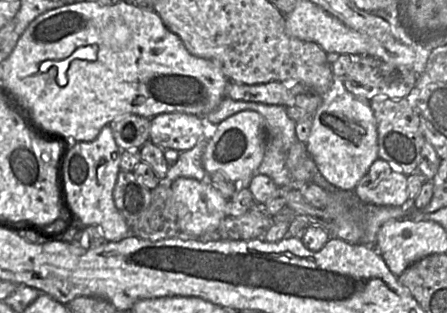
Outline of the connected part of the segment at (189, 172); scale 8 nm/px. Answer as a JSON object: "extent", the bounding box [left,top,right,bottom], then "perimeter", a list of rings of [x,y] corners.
{"extent":[161,136,208,186],"perimeter":[[[203,136],[192,149],[180,152],[177,161],[169,167],[166,177],[161,180],[161,184],[170,186],[180,177],[206,181],[203,154],[208,141]]]}

